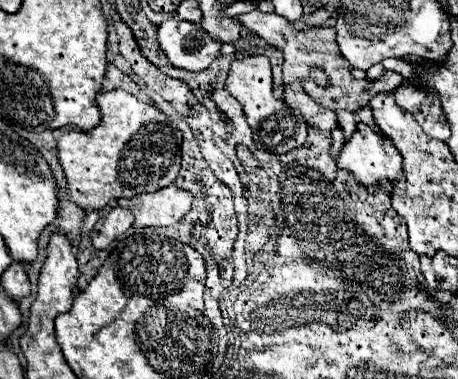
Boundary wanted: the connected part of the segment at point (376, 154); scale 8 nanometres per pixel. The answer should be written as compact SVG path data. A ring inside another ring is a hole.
M362 121L356 125L356 131L352 133L352 137L342 145L342 151L338 153L336 157L336 163L354 173L354 177L364 183L364 185L370 185L370 183L378 183L380 179L404 179L404 173L402 173L402 157L400 153L396 151L396 147L392 145L392 141L380 133L380 131L374 131L372 127L364 125Z

